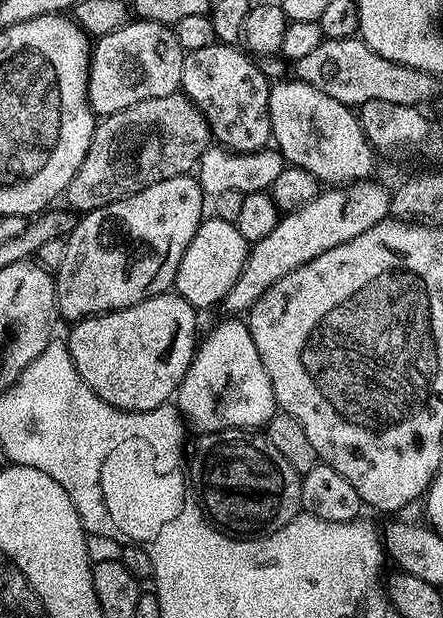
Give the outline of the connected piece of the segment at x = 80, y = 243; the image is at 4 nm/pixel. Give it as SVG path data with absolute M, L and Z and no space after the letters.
M191 174L170 177L166 181L158 181L138 193L134 193L125 199L119 199L102 209L94 209L79 216L76 227L66 237L62 265L54 273L56 281L56 309L61 320L75 321L77 319L89 319L91 315L104 315L108 311L121 311L130 305L138 305L138 301L146 301L155 295L165 294L175 284L178 273L178 261L182 261L182 253L186 253L186 245L190 245L190 237L200 227L206 215L206 196L200 183Z

